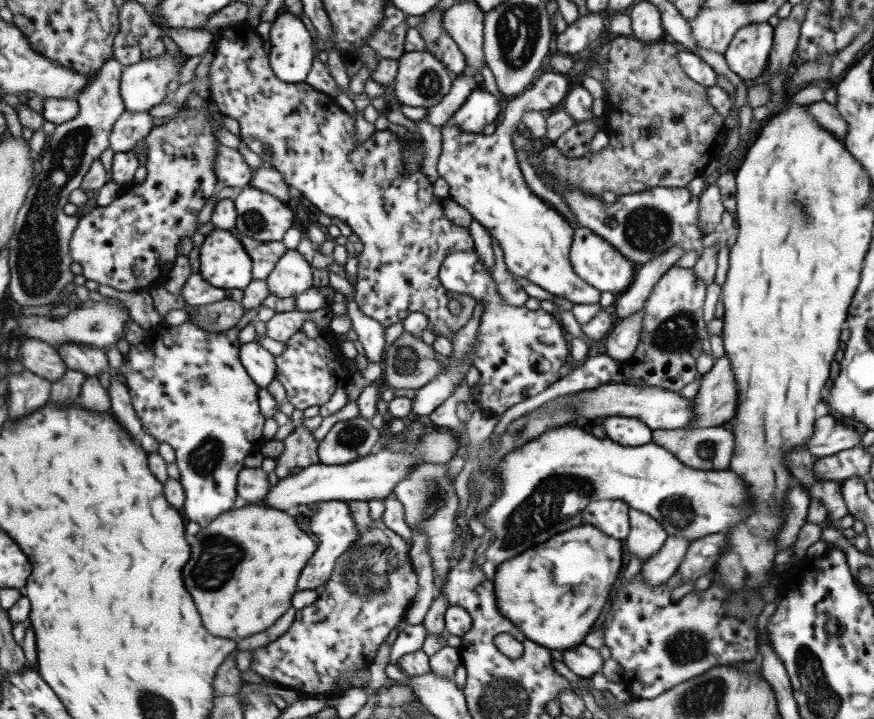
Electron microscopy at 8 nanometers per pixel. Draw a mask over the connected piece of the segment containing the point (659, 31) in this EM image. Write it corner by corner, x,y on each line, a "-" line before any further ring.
640,1
630,7
628,16
631,33
629,36
643,43
660,41
665,32
660,23
660,14
657,7
645,1

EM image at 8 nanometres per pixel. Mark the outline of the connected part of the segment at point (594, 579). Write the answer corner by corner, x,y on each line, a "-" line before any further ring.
589,524
561,532
496,565
492,580
496,607
503,617
525,634
525,638
541,647
561,652
577,647
582,644
587,633
593,630
592,624
601,614
603,604
611,599
615,592
621,576
621,554
623,550
620,540
601,534

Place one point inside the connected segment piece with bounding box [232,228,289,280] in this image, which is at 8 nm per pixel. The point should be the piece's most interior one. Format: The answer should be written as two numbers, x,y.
265,255

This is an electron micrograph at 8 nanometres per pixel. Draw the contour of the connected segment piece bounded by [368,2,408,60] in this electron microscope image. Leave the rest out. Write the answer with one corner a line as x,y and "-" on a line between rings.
388,3
384,12
384,22
374,36
369,39
369,46
385,59
397,60
403,53
403,38
405,36
405,18
407,15

